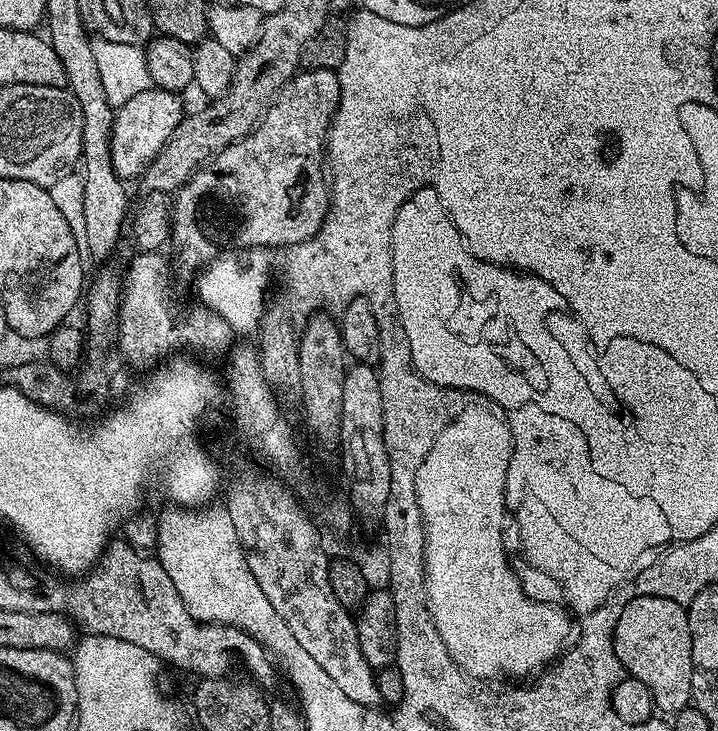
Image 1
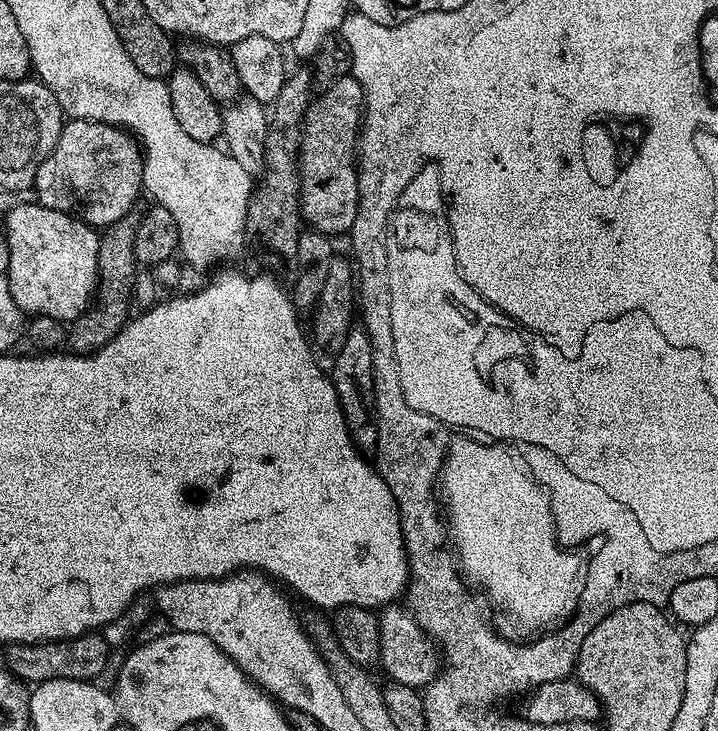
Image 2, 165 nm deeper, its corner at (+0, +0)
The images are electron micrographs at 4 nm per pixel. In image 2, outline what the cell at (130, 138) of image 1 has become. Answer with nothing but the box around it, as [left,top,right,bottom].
[34,119,142,230]

